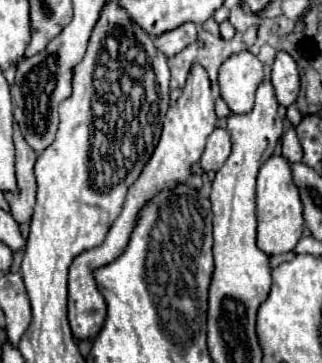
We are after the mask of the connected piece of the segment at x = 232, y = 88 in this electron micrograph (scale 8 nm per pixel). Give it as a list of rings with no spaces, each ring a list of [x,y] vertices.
[[[251,51],[231,55],[219,69],[221,97],[231,113],[237,115],[249,113],[253,109],[255,91],[263,81],[265,67]]]

